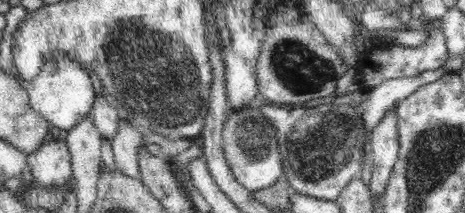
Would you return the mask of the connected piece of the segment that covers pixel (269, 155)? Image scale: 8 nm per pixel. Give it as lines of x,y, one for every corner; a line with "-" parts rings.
259,101
230,111
221,132
225,157
243,187
254,192
261,191
273,186
282,177
284,171
275,126
267,120
262,107
259,108

